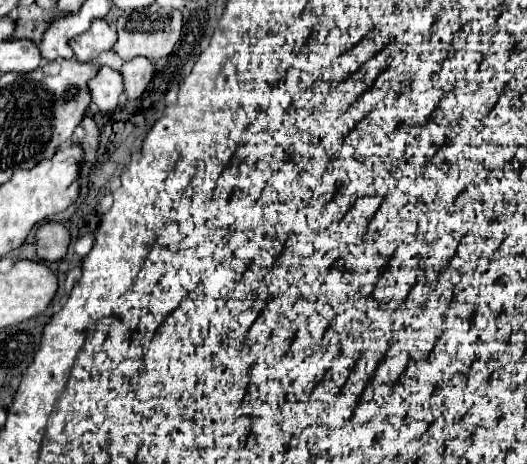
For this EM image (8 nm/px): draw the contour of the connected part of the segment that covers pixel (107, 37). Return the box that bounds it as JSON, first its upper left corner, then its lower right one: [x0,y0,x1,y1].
[69,19,117,63]

